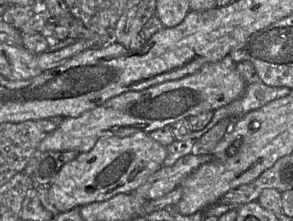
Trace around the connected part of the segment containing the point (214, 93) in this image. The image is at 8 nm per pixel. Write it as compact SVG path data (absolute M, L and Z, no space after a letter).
M229 54L222 60L203 65L195 73L177 80L165 81L140 91L127 91L78 117L66 117L61 124L40 142L38 150L87 152L101 138L125 137L138 132L170 126L182 119L205 111L215 111L241 97L247 83Z

